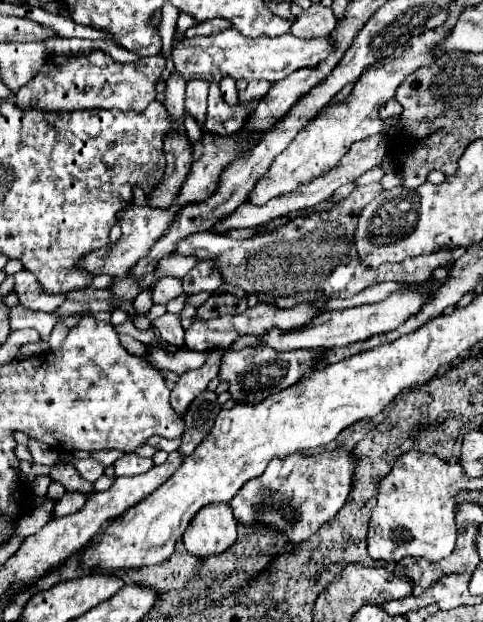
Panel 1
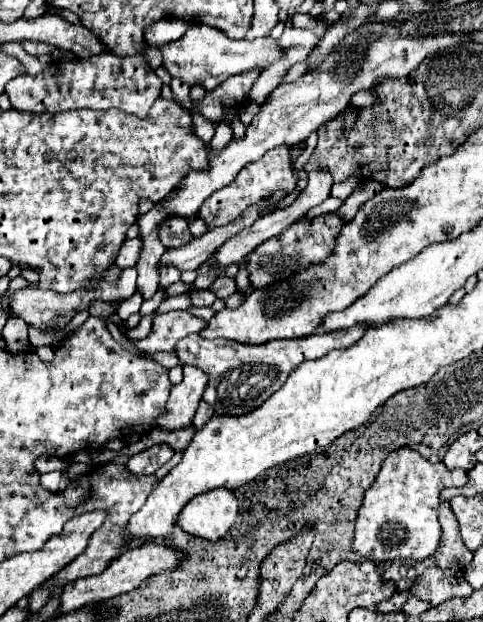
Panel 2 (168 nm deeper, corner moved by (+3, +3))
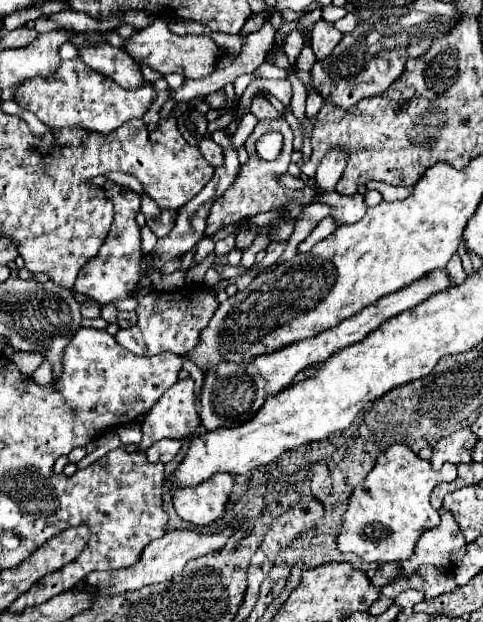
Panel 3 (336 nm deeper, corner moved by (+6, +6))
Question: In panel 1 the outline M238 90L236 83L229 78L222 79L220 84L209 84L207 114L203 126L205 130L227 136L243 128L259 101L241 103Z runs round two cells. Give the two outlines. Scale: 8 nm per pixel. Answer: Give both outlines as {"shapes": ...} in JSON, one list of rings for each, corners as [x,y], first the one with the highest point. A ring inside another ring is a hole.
{"shapes":[[[[225,78],[220,81],[219,91],[228,106],[239,106],[239,103],[241,103],[238,100],[238,90],[236,83],[232,79]]],[[[209,84],[207,97],[207,114],[203,128],[211,133],[233,134],[243,128],[251,112],[256,110],[258,100],[239,103],[239,106],[228,106],[219,91],[219,84]]]]}

